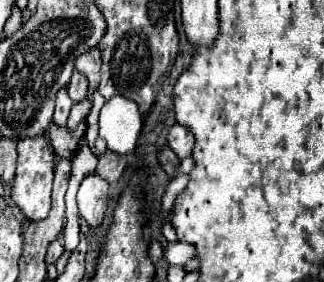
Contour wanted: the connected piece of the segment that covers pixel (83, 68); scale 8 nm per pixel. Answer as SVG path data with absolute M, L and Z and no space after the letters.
M95 47L95 49L87 51L85 55L79 55L75 69L81 71L83 75L91 75L91 91L95 91L101 81L101 53L99 53L99 49Z

